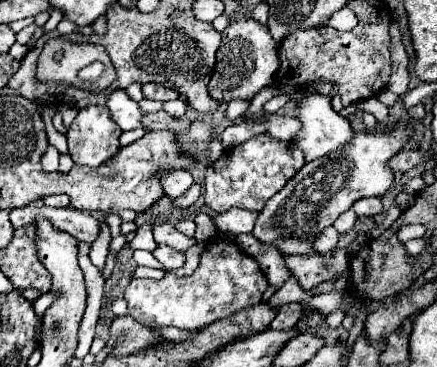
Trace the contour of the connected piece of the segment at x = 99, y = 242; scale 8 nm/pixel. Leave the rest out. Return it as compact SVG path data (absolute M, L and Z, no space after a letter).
M103 221L100 223L100 233L97 239L91 244L91 251L89 253L91 262L101 271L105 267L111 240L110 229Z

